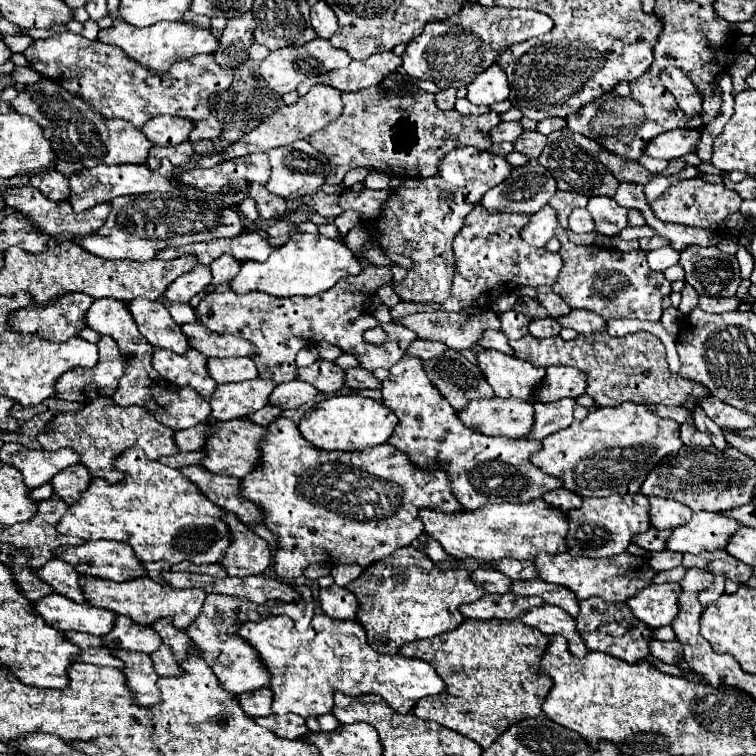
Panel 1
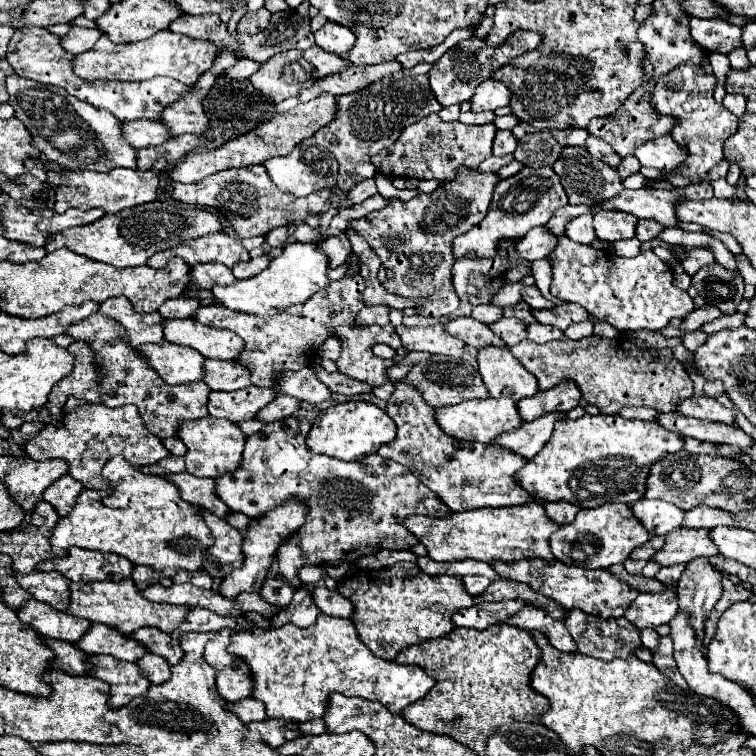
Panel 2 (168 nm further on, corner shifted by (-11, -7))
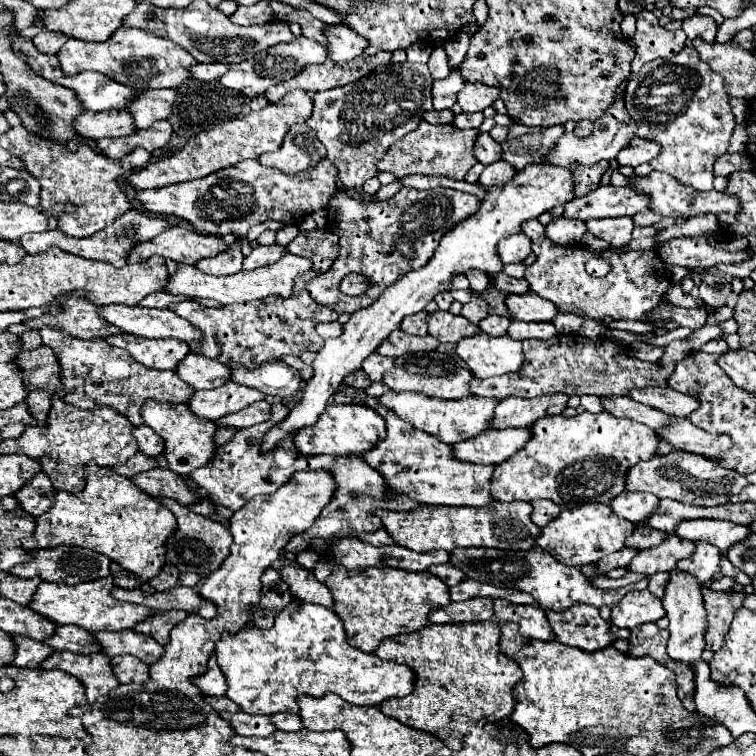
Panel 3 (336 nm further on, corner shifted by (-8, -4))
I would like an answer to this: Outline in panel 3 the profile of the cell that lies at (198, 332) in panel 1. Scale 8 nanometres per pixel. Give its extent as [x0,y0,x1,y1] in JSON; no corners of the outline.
[100,305,200,341]

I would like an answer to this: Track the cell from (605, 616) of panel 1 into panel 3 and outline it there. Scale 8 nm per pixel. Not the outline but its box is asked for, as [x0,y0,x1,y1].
[546,605,614,651]

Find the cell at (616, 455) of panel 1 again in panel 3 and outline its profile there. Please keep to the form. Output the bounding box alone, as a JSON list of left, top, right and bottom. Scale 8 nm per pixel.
[490,413,658,509]

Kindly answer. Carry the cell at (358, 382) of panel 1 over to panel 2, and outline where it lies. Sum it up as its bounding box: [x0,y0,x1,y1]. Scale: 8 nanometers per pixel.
[315,370,373,396]

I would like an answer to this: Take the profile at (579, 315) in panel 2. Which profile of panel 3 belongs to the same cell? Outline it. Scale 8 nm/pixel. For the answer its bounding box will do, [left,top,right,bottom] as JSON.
[506,291,558,321]

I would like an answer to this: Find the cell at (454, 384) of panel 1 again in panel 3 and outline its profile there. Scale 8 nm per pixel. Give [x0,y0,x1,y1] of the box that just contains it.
[382,351,474,399]

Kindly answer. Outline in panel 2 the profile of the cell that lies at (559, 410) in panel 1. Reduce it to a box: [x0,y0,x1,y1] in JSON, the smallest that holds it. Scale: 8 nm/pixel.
[495,412,567,458]

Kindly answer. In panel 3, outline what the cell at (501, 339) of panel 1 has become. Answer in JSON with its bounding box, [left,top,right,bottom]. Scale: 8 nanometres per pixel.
[428,311,478,343]

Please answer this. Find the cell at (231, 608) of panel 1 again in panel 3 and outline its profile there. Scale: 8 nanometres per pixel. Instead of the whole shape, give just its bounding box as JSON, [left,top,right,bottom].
[192,654,226,697]

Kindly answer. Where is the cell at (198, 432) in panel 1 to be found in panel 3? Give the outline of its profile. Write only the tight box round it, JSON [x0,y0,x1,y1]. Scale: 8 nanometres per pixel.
[134,425,164,455]

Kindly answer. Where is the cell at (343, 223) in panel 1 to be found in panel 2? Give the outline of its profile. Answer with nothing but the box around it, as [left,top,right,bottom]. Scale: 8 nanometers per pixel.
[319,234,351,268]

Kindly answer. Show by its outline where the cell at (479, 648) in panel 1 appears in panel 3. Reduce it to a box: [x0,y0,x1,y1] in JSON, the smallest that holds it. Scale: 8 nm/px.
[374,621,520,751]

